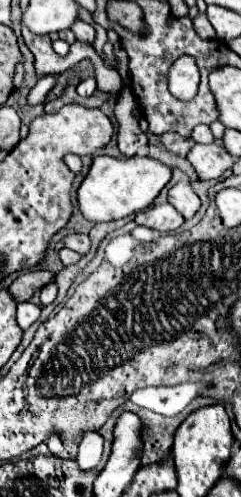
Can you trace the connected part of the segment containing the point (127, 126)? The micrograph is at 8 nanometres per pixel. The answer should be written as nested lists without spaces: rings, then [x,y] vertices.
[[[126,87],[120,91],[120,99],[116,103],[116,119],[118,119],[118,149],[122,155],[132,157],[144,145],[148,145],[146,135],[138,127],[138,119],[134,117],[134,109],[138,101],[134,93]]]

